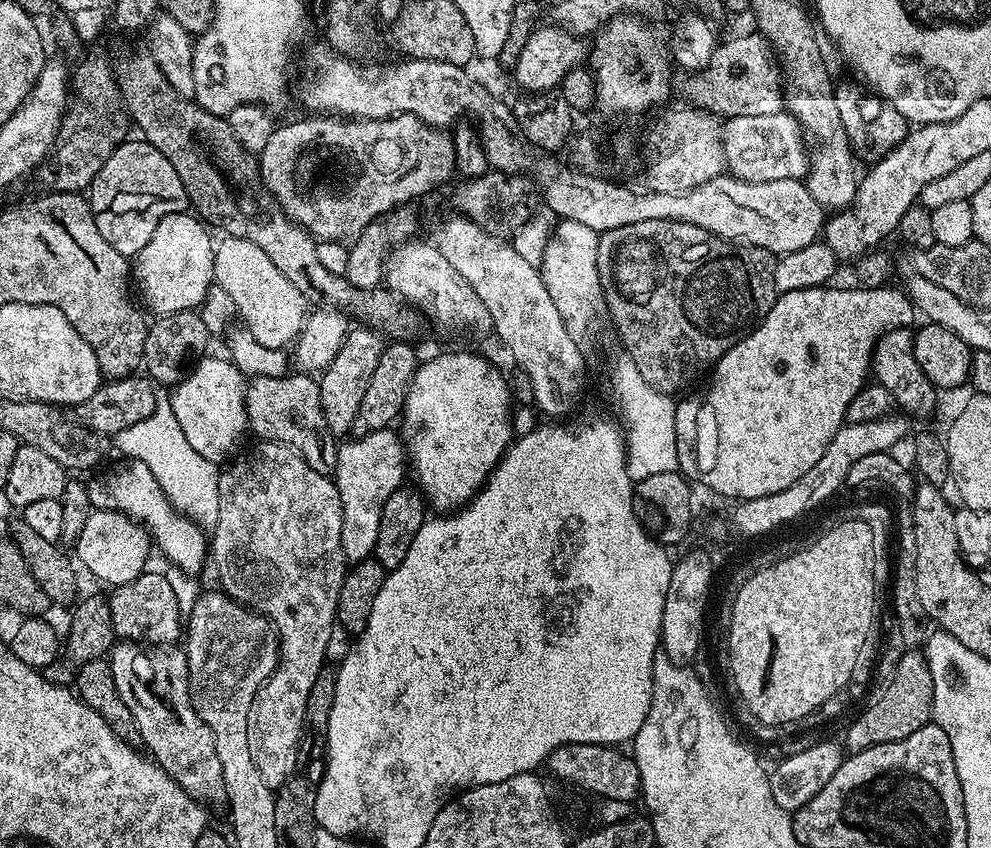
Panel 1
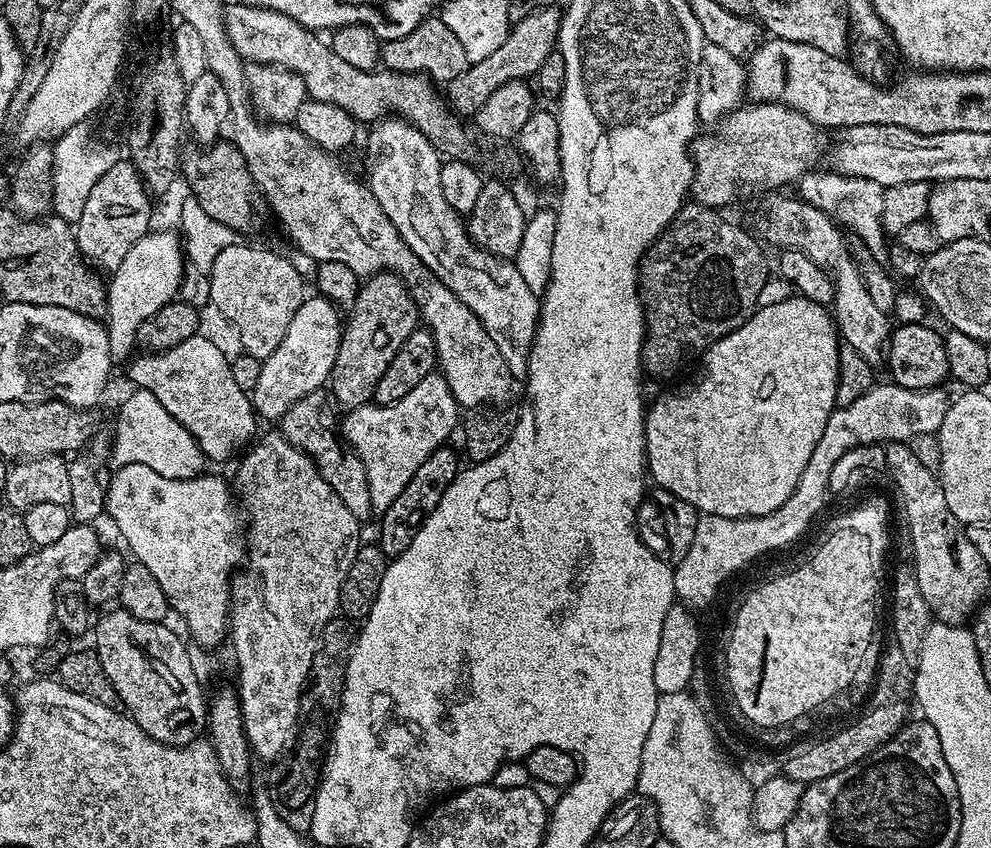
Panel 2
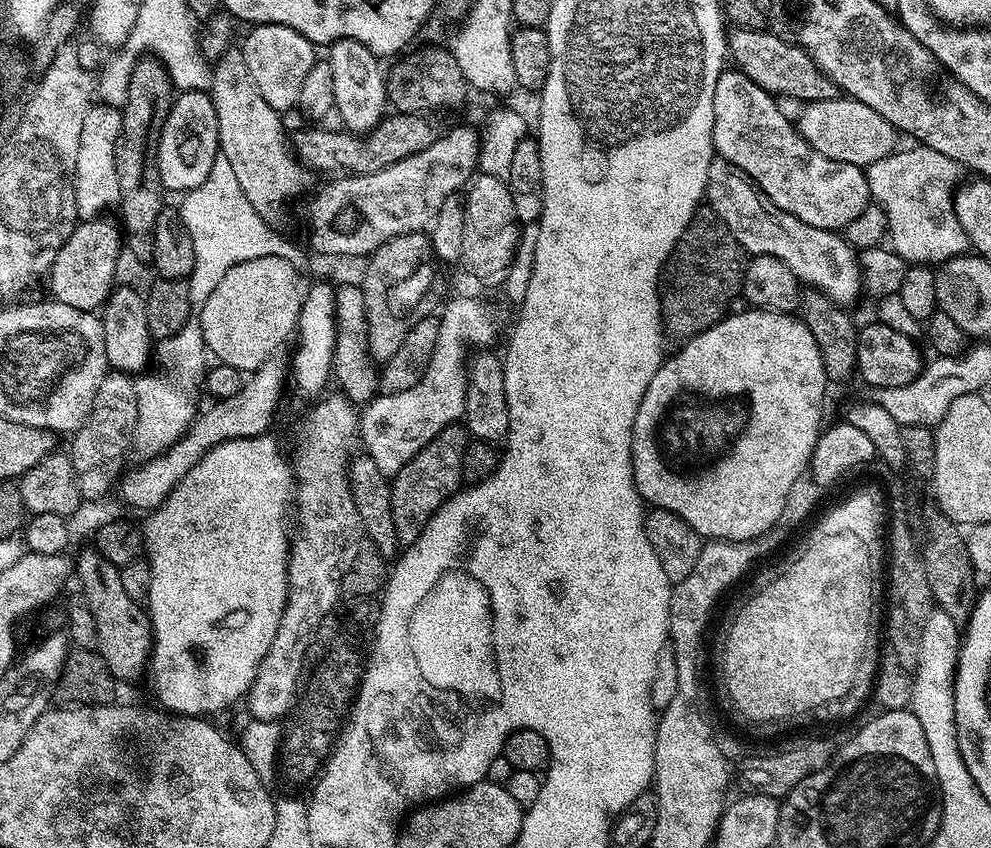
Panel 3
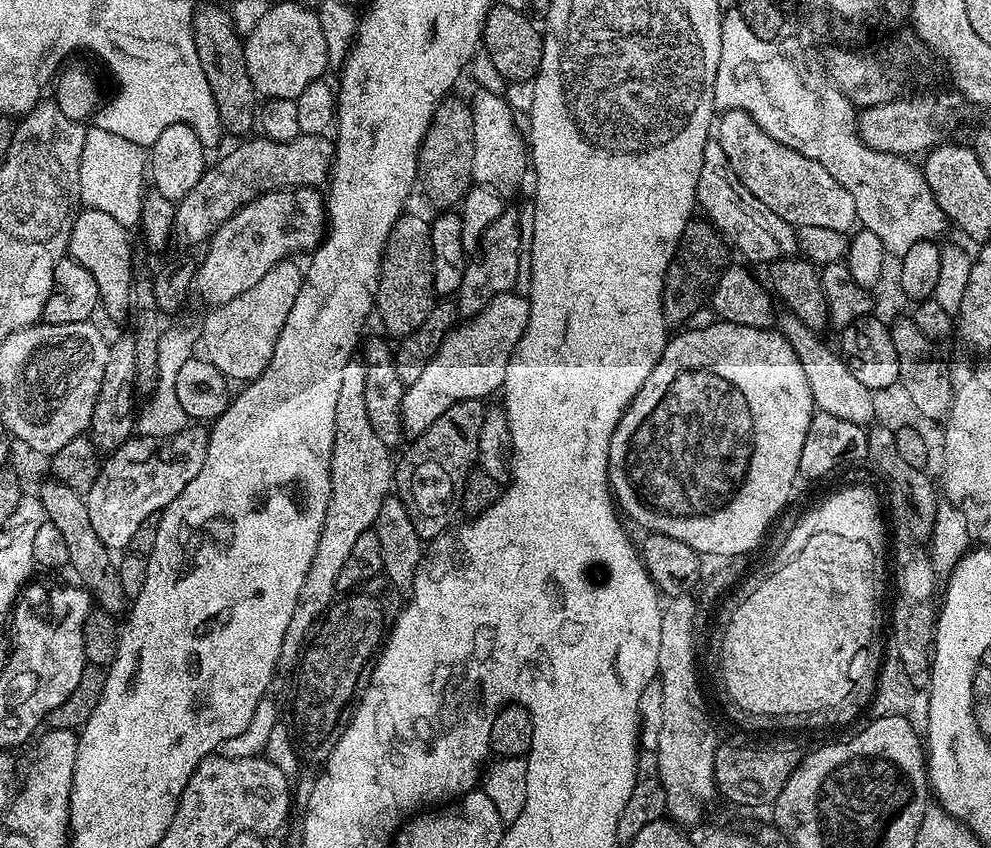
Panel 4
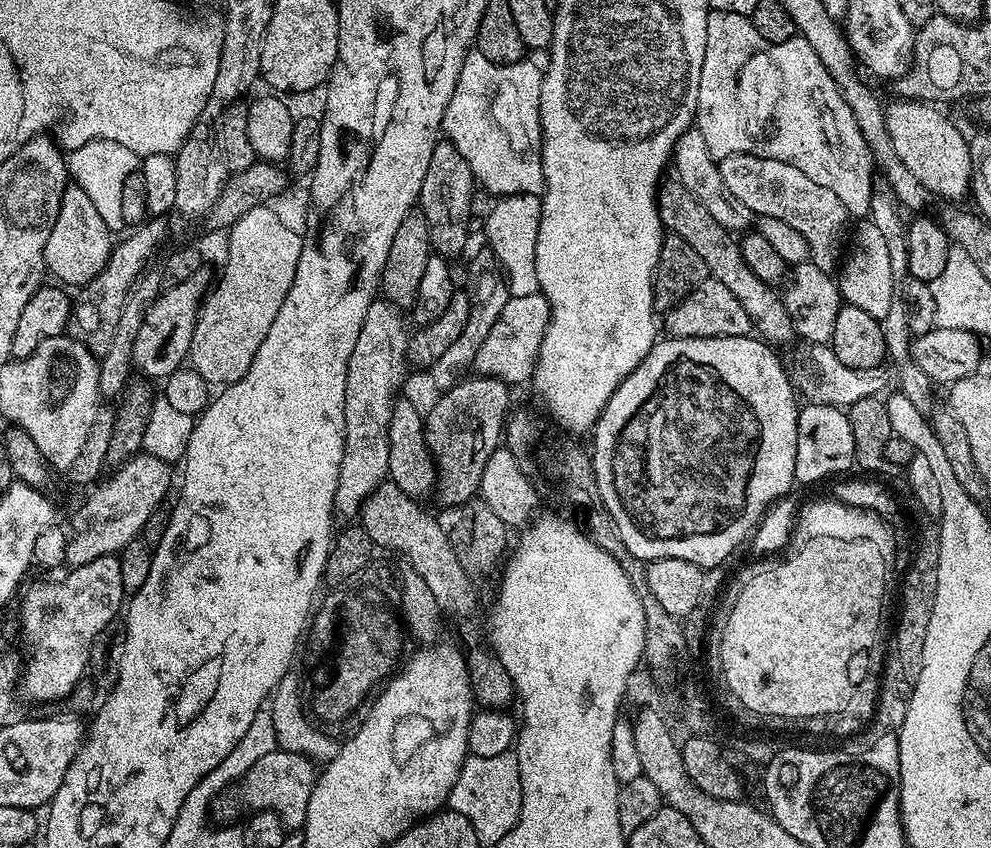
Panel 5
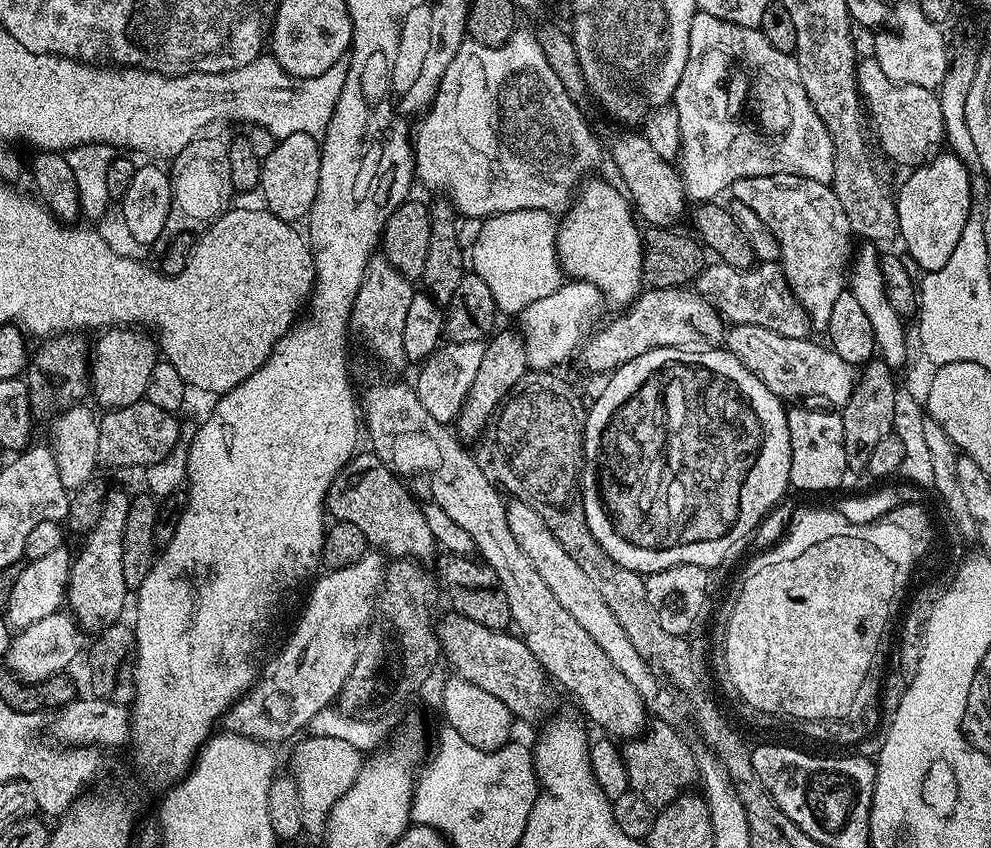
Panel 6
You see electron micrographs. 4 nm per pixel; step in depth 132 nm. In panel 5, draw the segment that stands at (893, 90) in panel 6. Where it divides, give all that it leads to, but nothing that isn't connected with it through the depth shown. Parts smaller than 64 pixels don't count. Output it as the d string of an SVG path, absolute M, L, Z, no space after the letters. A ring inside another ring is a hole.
M896 98L893 99L893 104L890 103L885 107L884 110L884 117L886 118L886 130L890 134L890 142L894 146L894 154L898 154L898 158L902 158L902 166L906 166L906 170L910 170L910 174L914 174L914 178L918 178L918 182L922 182L922 186L926 186L926 190L930 193L933 197L936 196L944 196L940 197L943 198L945 201L948 202L960 202L969 195L971 186L972 186L972 155L970 154L970 150L968 149L970 140L969 137L966 135L963 136L962 133L956 129L956 124L952 120L947 120L946 117L943 116L942 113L939 112L937 105L932 102L925 102L922 100L909 100L907 98Z

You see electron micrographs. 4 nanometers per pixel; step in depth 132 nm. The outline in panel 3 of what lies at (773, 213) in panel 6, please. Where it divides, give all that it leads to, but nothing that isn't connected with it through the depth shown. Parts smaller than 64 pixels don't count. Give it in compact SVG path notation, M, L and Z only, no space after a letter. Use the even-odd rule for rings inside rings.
M725 70L714 86L712 147L715 155L730 161L737 172L751 180L766 198L770 198L770 202L774 202L788 214L794 214L794 218L806 222L806 226L833 230L847 229L848 223L858 218L858 214L862 214L862 210L866 210L870 202L865 169L850 162L838 162L834 158L826 158L815 152L800 137L793 121L782 114L777 97L762 86L758 86L742 71Z

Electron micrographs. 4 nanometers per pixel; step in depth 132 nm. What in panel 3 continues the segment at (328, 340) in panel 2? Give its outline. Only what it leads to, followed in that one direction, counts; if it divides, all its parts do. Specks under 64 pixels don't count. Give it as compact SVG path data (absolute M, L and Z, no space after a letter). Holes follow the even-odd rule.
M274 355L270 359L267 359L262 366L255 369L253 373L249 375L242 383L238 394L231 398L222 400L216 400L213 405L204 409L197 415L196 419L192 421L191 426L184 432L182 438L165 451L162 455L149 457L145 459L142 465L131 468L121 477L118 484L118 492L122 494L121 499L127 504L127 502L138 508L144 508L143 510L151 510L156 508L164 501L169 493L172 492L172 488L182 480L193 469L193 466L205 456L210 449L214 446L222 443L223 441L236 440L238 437L254 437L265 435L271 428L272 420L276 414L276 410L280 404L282 398L282 390L284 388L284 382L288 380L288 364L287 361L281 359L281 355Z

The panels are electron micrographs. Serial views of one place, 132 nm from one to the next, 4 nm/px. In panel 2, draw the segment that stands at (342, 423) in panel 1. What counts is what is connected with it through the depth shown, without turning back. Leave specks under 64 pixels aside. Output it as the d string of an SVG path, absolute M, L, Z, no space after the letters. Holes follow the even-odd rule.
M393 272L367 277L361 283L358 298L352 303L347 316L337 358L334 359L330 391L341 409L351 410L372 400L378 378L382 378L386 366L394 362L394 354L402 350L402 342L416 331L422 317L404 281Z

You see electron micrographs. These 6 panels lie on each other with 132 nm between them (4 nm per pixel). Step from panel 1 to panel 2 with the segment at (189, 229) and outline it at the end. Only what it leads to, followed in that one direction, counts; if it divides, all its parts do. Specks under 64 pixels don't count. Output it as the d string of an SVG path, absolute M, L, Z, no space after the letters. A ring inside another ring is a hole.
M149 230L138 243L130 246L126 258L122 258L121 264L118 265L118 270L110 273L110 279L106 284L106 327L108 345L113 357L120 358L127 350L128 343L133 343L136 332L142 326L142 322L150 318L150 314L158 314L162 306L177 299L180 283L184 280L186 253L181 237L173 232Z

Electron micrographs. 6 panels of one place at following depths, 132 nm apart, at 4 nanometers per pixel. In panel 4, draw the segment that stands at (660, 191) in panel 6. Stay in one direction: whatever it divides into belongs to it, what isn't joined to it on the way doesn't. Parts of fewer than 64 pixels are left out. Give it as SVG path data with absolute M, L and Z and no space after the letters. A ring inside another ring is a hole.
M784 314L779 317L778 330L790 342L794 354L798 354L798 362L802 362L802 371L806 374L806 382L810 382L810 394L816 412L834 414L834 418L843 418L846 422L854 422L865 426L875 421L872 391L854 374L850 374L850 366L840 356L839 351L827 348L819 340L813 329L805 326L797 316Z

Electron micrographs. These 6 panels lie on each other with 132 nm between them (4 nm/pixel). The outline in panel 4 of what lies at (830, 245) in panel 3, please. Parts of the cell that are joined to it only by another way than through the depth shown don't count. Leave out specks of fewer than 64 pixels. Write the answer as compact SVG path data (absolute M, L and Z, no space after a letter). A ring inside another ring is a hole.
M710 138L706 142L702 174L698 174L696 202L699 211L733 249L736 247L746 259L757 260L761 266L786 256L797 255L796 228L778 218L778 214L769 208L764 208L762 202L754 199L732 179L732 167L726 158L726 150L722 150L719 139Z

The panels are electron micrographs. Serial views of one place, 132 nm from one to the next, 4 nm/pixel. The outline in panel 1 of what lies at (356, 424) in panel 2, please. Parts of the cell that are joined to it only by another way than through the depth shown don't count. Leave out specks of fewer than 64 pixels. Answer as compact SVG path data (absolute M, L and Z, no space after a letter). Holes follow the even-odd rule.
M383 428L365 436L349 439L336 450L334 479L342 502L342 550L348 562L367 560L376 551L378 522L382 522L382 506L386 498L405 483L406 444L395 436L392 428Z

